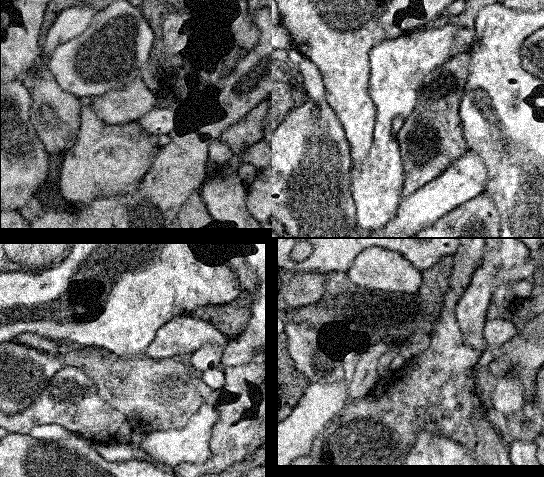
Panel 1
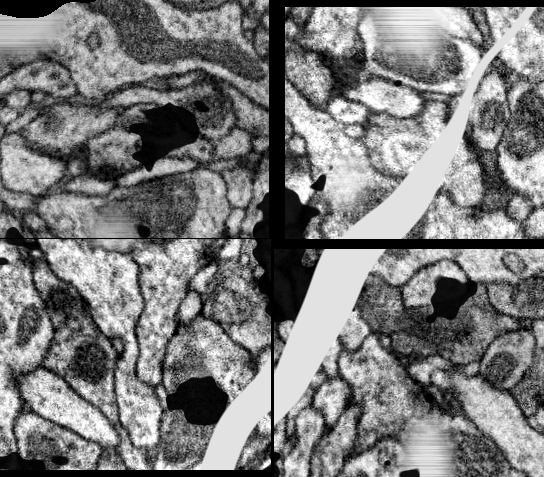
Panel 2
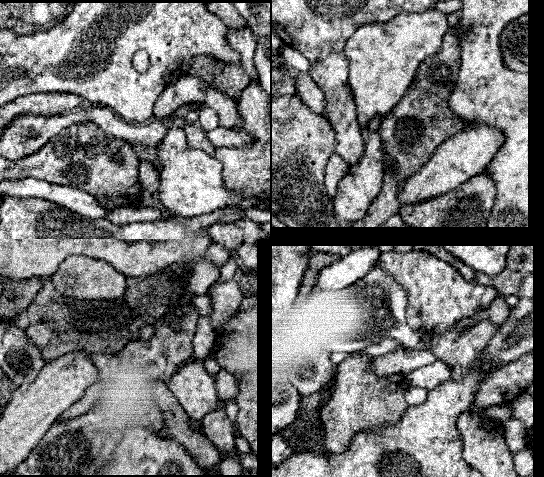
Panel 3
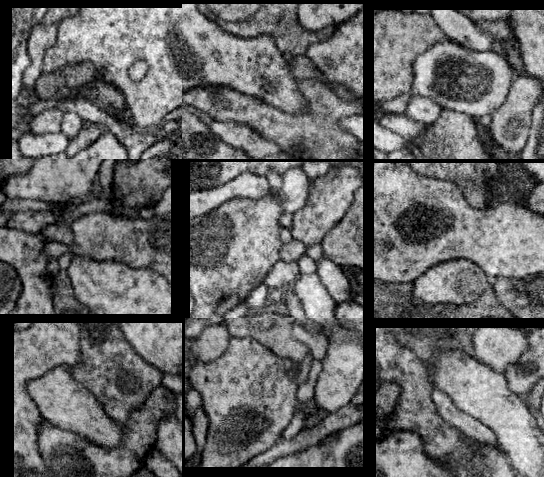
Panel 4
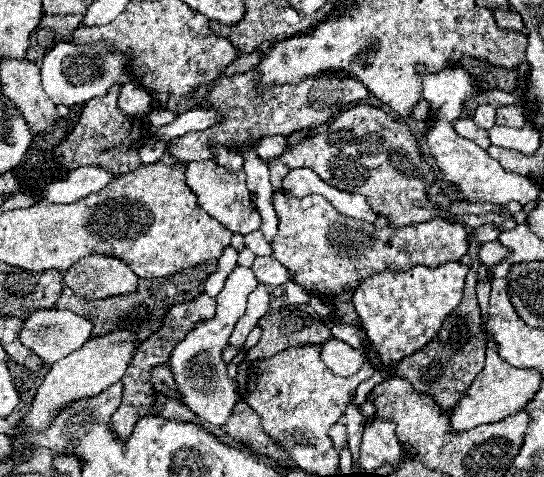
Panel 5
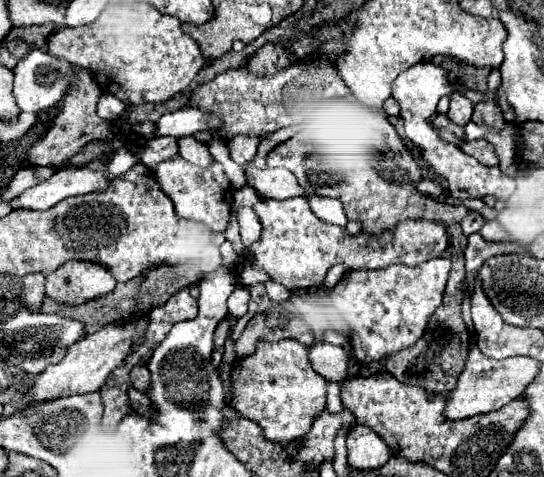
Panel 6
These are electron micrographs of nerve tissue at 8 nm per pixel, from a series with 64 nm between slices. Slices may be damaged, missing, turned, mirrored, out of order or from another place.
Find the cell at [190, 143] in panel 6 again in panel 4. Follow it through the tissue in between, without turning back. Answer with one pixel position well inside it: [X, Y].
[312, 167]

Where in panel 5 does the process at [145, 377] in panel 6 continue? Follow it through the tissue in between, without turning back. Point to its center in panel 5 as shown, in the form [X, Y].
[163, 383]

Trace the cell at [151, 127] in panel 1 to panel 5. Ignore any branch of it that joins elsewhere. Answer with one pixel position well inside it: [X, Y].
[196, 120]

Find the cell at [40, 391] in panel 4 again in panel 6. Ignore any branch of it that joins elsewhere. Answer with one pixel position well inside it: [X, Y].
[485, 385]

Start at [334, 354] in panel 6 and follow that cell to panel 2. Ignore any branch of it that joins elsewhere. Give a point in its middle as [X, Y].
[193, 305]

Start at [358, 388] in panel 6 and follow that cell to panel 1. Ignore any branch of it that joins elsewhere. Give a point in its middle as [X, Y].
[473, 228]

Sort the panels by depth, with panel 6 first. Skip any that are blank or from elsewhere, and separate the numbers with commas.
6, 5, 4, 3, 2, 1

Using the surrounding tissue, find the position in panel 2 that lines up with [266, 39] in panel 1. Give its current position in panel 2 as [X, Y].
[233, 27]

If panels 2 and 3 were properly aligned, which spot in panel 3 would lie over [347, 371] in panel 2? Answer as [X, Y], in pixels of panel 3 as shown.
[181, 365]

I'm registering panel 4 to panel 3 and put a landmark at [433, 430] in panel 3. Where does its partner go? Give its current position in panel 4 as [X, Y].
[380, 187]

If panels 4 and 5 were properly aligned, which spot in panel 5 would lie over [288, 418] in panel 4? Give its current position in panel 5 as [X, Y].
[259, 428]

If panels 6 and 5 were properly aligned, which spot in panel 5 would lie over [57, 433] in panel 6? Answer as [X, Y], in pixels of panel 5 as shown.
[73, 425]

